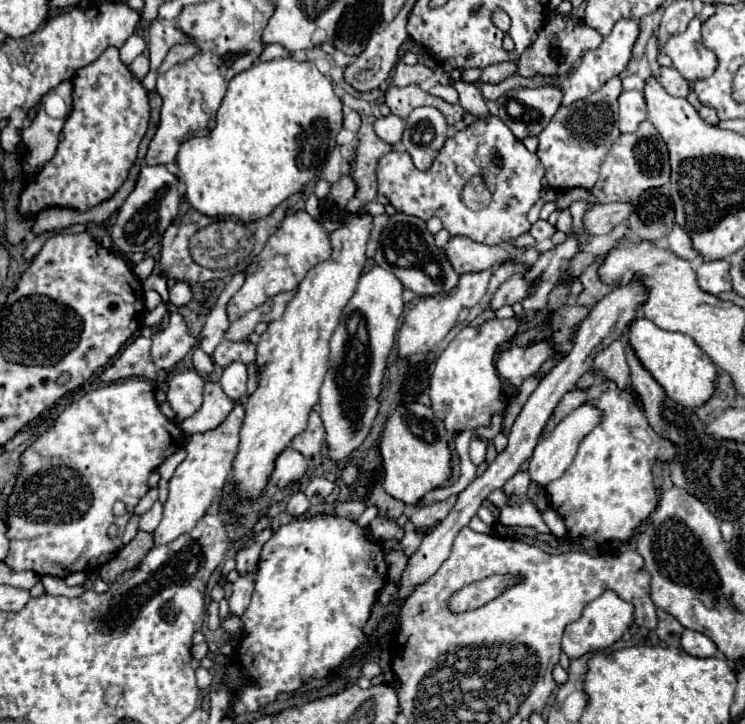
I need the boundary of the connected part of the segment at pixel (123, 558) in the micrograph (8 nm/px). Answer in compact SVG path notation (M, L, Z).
M137 532L137 536L113 560L109 560L99 568L99 578L107 584L113 584L115 578L121 576L125 570L137 568L151 548L153 548L153 536L147 532Z

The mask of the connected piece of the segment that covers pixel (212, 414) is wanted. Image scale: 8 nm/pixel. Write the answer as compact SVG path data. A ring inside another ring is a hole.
M207 382L205 384L205 400L203 406L197 414L181 422L181 428L185 434L197 434L197 432L207 432L211 428L217 428L227 414L233 410L235 402L221 390L219 384Z

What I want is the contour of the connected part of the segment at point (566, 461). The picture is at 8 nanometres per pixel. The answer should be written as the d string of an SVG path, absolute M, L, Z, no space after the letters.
M583 404L581 408L573 410L563 422L557 424L557 428L551 432L551 436L543 438L533 454L531 454L531 460L529 460L529 478L533 484L537 484L537 488L545 488L549 482L557 480L559 476L563 476L563 472L571 466L573 458L575 458L575 452L579 448L579 442L599 424L601 420L601 410L591 406L591 404Z

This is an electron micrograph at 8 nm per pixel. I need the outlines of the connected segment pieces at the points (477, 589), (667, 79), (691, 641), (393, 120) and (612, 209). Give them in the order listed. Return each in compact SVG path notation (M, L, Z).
M491 576L485 580L473 582L473 584L465 586L461 592L453 594L449 600L449 606L453 612L465 612L465 610L479 608L479 606L487 604L489 600L497 598L513 582L519 582L519 580L513 576Z
M671 66L671 68L661 68L659 82L661 82L661 86L663 86L671 96L687 98L687 94L689 94L689 84L687 84L687 80L685 80L673 66Z
M685 630L683 636L681 636L681 648L691 654L691 656L697 656L697 658L709 658L709 656L715 656L717 652L717 646L711 638L707 638L705 634L701 632L695 632L695 630Z
M395 114L379 116L373 126L375 126L375 134L377 134L381 140L385 140L385 142L389 142L389 144L401 142L405 122L403 122L399 116L395 116Z
M611 202L611 204L595 204L585 214L585 226L589 234L607 234L613 226L627 220L631 214L631 202Z

